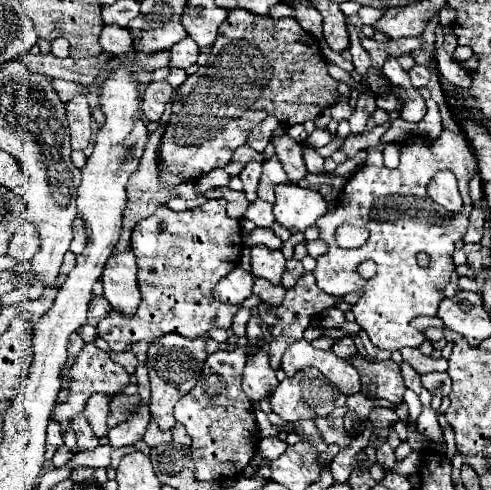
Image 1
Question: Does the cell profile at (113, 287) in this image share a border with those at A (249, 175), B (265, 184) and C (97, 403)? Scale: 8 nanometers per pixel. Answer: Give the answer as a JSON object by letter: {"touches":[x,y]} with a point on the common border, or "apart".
{"A":"apart","B":"apart","C":"apart"}

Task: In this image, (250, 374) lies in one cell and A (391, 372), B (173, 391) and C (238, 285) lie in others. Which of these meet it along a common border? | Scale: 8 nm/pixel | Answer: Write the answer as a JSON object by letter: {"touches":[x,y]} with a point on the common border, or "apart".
{"A":"apart","B":"apart","C":"apart"}

